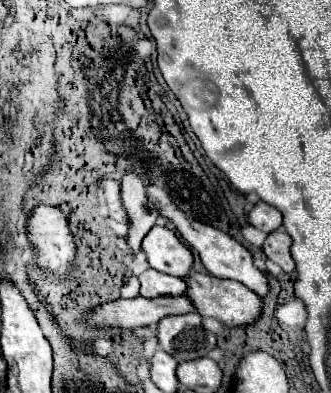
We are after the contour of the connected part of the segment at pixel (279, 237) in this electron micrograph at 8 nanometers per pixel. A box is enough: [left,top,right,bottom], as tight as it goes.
[262,230,296,274]

